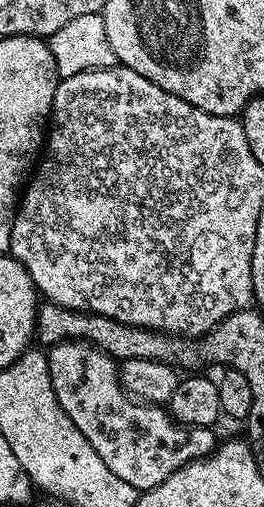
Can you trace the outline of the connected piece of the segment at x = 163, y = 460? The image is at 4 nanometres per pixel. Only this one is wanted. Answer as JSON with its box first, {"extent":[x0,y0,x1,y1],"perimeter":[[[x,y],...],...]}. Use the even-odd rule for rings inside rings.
{"extent":[46,341,215,491],"perimeter":[[[62,341],[50,346],[46,354],[57,403],[73,419],[77,431],[93,443],[93,451],[105,459],[105,467],[117,479],[125,479],[129,487],[140,491],[157,487],[173,471],[215,452],[214,428],[181,425],[164,406],[149,405],[128,396],[119,379],[120,366],[105,351],[84,341]]]}

